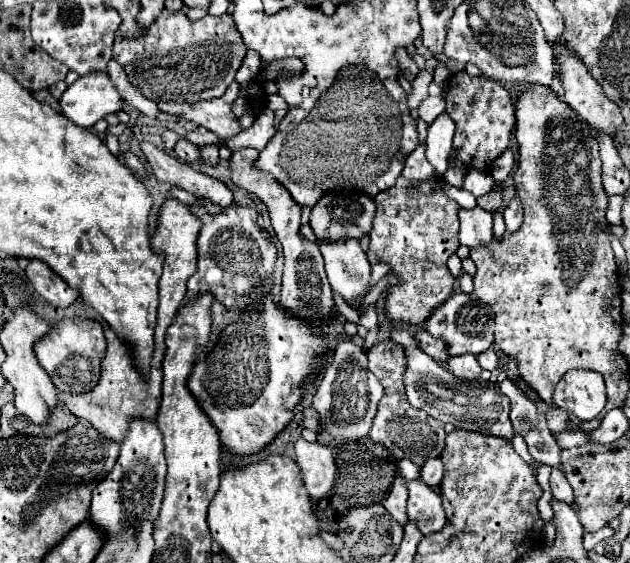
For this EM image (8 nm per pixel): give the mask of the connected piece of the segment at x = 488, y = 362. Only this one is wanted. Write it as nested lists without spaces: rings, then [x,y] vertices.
[[[487,349],[485,353],[477,355],[477,361],[479,361],[479,365],[481,365],[483,369],[489,369],[489,371],[499,369],[499,365],[497,365],[497,355],[495,355],[493,349]]]

